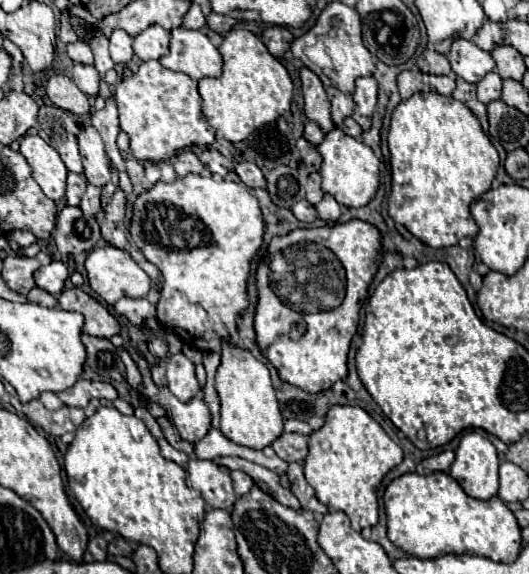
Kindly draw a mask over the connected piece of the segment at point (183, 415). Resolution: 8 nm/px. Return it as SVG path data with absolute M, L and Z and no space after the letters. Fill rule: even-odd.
M145 357L137 359L137 369L139 369L141 381L143 381L141 393L167 411L169 421L177 427L179 435L185 441L199 443L211 429L211 413L209 413L209 407L205 405L205 401L195 397L187 403L181 403L167 387L155 385L151 379L151 369L149 369L149 363Z

